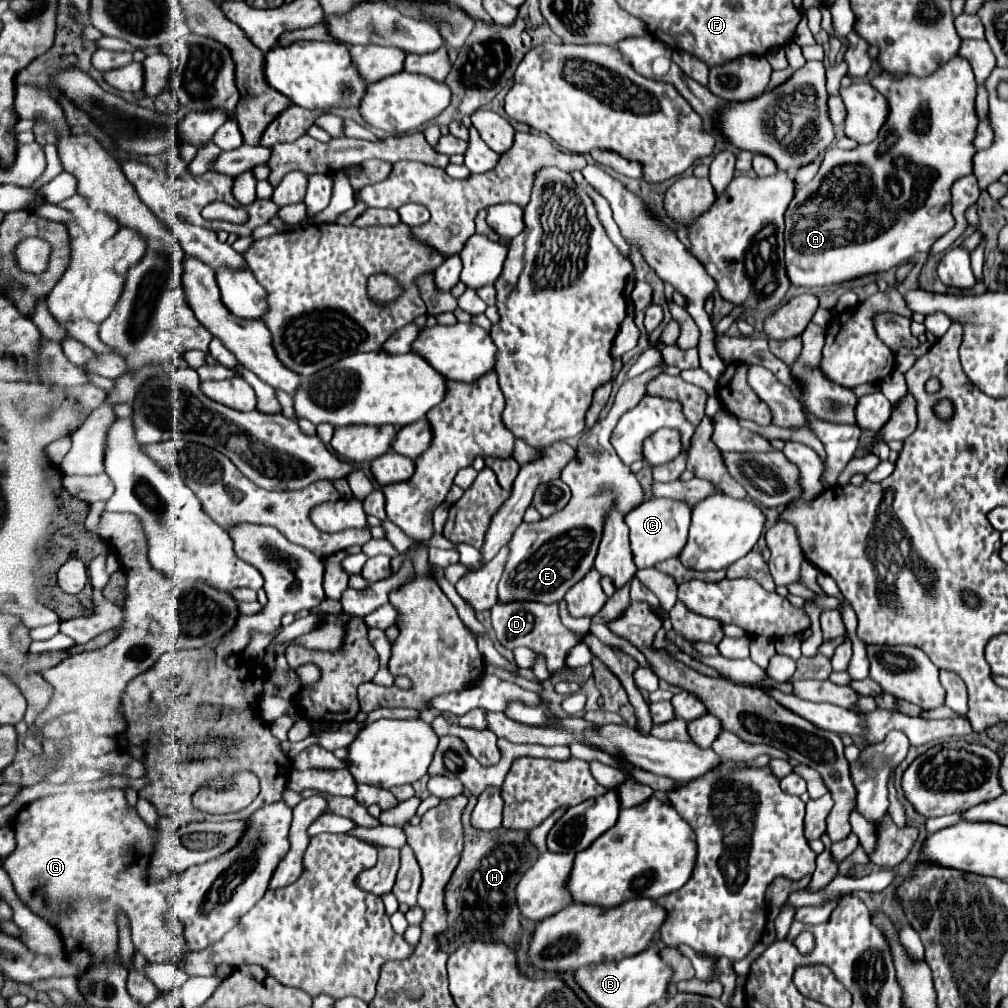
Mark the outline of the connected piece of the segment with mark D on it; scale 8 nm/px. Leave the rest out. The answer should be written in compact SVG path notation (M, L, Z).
M500 602L492 608L492 628L496 638L508 648L526 646L546 656L547 669L552 676L558 674L566 666L565 658L568 650L578 644L578 637L560 624L558 604L544 606L542 602Z

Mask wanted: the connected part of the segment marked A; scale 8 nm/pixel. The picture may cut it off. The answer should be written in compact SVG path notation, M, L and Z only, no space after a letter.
M954 56L952 60L948 60L940 70L936 70L934 74L926 76L926 78L916 78L916 76L904 76L900 80L894 80L888 74L880 74L870 82L880 94L884 94L888 98L890 104L890 114L888 114L888 122L882 126L878 138L870 144L858 146L854 150L840 150L840 148L830 148L826 150L824 162L818 170L818 174L796 192L792 204L786 210L786 274L788 280L794 286L828 286L828 284L838 284L844 280L852 280L864 274L878 274L884 270L890 270L894 266L900 266L904 262L908 262L910 258L914 258L914 254L918 252L928 252L930 246L944 236L948 230L952 230L954 226L954 218L952 218L952 198L950 198L950 186L954 180L966 176L972 172L972 156L974 156L974 146L972 140L976 136L976 112L974 112L974 98L976 98L976 78L974 72L970 68L970 62L962 56Z

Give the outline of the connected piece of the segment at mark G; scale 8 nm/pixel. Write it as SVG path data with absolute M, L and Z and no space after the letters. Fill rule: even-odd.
M106 788L106 790L100 790L100 792L88 792L88 794L78 794L76 800L70 800L68 802L68 796L66 794L54 794L54 796L44 796L44 798L38 798L34 802L30 802L28 806L24 806L16 818L14 818L14 832L16 832L16 850L6 856L2 860L2 868L8 872L12 884L14 884L14 890L18 894L18 898L40 918L44 920L50 920L58 934L62 936L62 942L64 942L64 950L66 950L66 958L68 962L72 962L80 974L76 976L78 980L92 968L100 966L100 964L122 964L120 960L120 954L118 954L118 914L126 914L128 920L130 920L130 930L132 930L132 942L134 942L134 948L136 952L140 952L148 962L172 962L172 964L178 964L178 962L184 962L184 954L190 954L190 952L200 952L204 948L208 948L210 944L218 942L232 926L236 926L236 922L264 896L266 888L268 888L268 880L272 876L272 872L276 870L278 862L284 858L284 854L288 852L288 830L290 830L290 822L292 822L292 810L286 806L286 802L278 800L278 802L272 802L272 804L266 804L262 806L260 810L256 810L248 820L248 830L244 830L244 834L240 836L240 842L236 842L236 846L232 850L228 850L228 854L222 854L220 858L212 858L212 862L204 862L200 866L190 866L188 870L184 870L182 874L178 876L172 876L168 880L152 880L148 876L148 866L150 866L150 858L154 854L154 848L156 848L156 830L154 828L148 828L142 818L138 816L136 808L132 808L126 798L124 798L124 790L120 788ZM168 910L174 910L178 916L180 916L180 922L184 926L184 942L176 942L176 938L170 934L170 930L166 928L166 914Z

